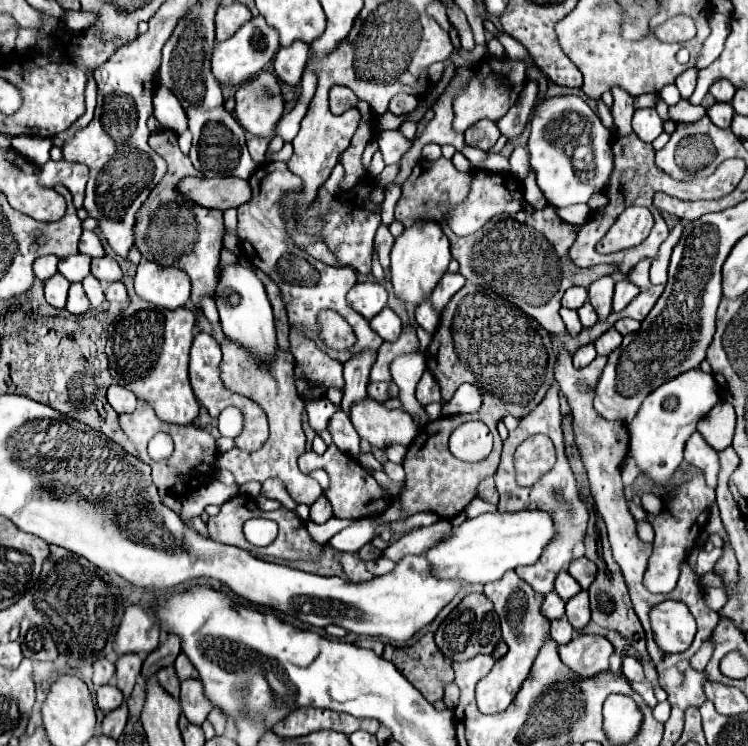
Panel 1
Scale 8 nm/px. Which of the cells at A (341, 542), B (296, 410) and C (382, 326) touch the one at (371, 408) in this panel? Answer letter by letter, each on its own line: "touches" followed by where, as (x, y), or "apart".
A: apart
B: apart
C: apart

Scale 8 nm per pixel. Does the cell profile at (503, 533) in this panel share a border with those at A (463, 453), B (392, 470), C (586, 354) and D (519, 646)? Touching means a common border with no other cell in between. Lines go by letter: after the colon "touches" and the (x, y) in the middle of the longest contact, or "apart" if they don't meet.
A: apart
B: apart
C: apart
D: touches (499, 579)

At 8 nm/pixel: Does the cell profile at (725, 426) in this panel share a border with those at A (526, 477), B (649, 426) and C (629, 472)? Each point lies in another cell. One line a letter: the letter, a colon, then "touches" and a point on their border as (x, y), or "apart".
A: apart
B: touches (706, 414)
C: apart

